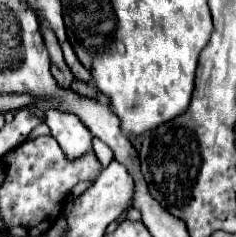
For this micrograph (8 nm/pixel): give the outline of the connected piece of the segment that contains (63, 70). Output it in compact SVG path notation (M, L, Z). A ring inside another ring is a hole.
M42 23L42 37L44 37L44 43L50 51L50 61L52 61L52 77L56 79L58 87L62 89L70 89L72 81L74 81L74 75L70 73L68 65L64 63L64 57L62 57L62 51L60 51L60 45L56 41L56 35L52 35L52 31L48 31L48 27Z

